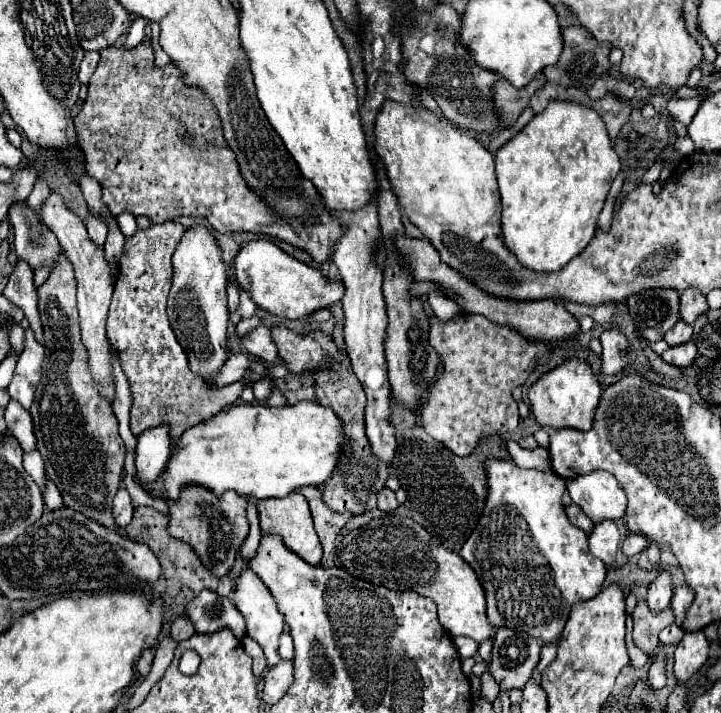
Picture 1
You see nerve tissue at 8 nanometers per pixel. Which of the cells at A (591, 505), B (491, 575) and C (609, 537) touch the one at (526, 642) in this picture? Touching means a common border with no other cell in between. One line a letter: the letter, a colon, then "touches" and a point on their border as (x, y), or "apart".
A: apart
B: touches (522, 633)
C: apart

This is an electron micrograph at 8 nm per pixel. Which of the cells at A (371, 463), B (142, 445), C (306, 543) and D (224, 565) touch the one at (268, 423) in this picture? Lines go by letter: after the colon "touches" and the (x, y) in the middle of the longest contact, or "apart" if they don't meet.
A: touches (342, 433)
B: touches (161, 471)
C: touches (276, 497)
D: touches (208, 491)

